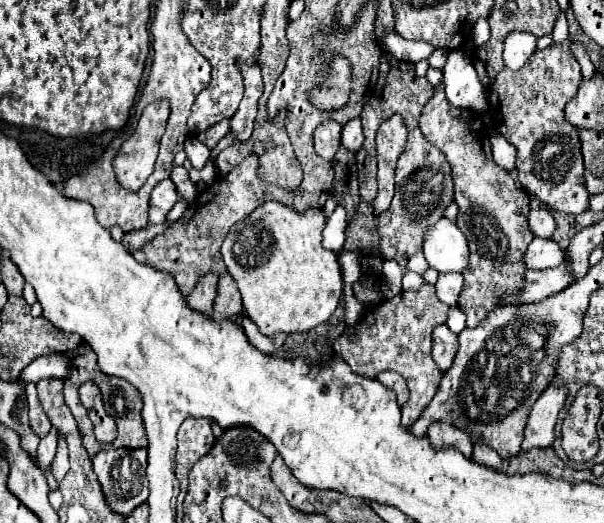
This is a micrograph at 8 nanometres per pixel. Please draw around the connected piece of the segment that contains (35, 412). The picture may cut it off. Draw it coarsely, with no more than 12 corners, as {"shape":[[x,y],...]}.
{"shape":[[33,382],[27,384],[29,420],[43,438],[51,430]]}

